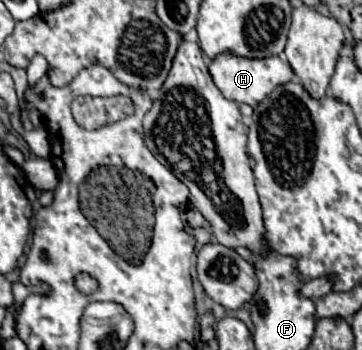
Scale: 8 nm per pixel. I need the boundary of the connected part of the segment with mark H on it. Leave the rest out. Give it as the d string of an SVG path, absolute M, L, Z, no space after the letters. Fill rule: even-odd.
M219 54L219 58L209 60L209 74L215 82L215 86L221 90L221 94L237 104L245 102L249 106L257 106L267 94L273 92L275 86L285 84L295 78L295 72L291 70L289 62L281 56L271 58L239 58L235 54Z

